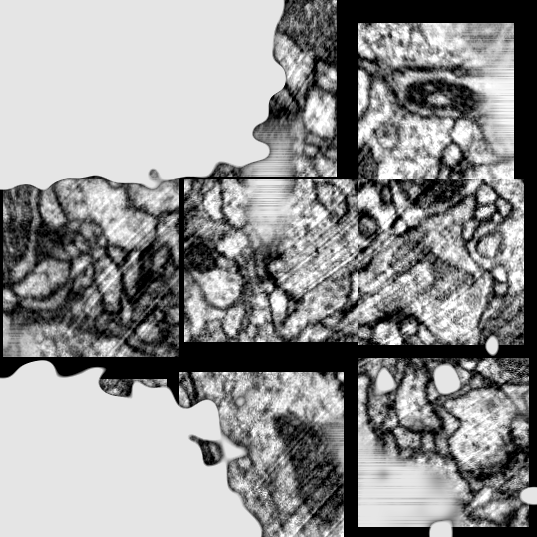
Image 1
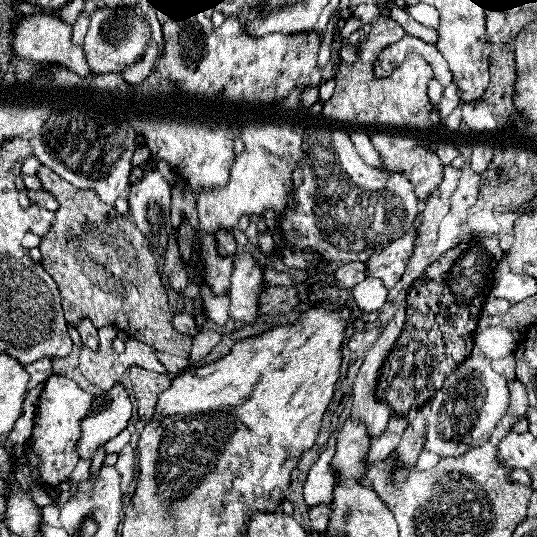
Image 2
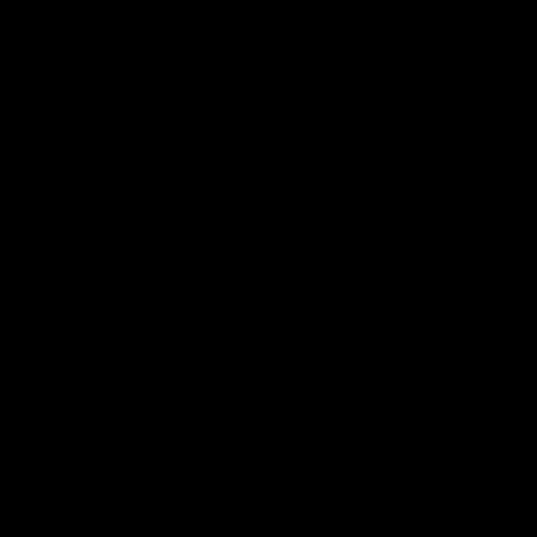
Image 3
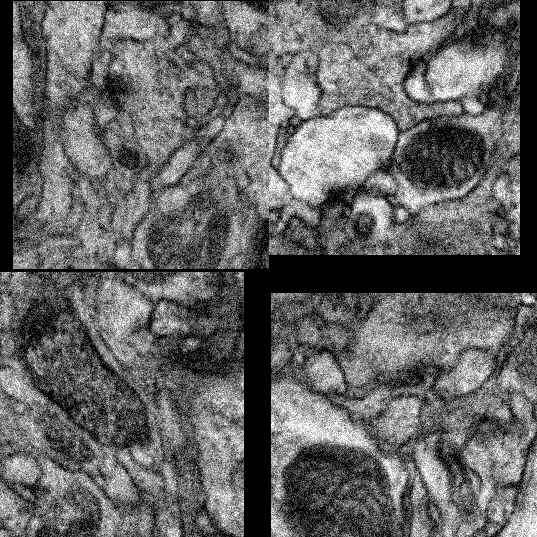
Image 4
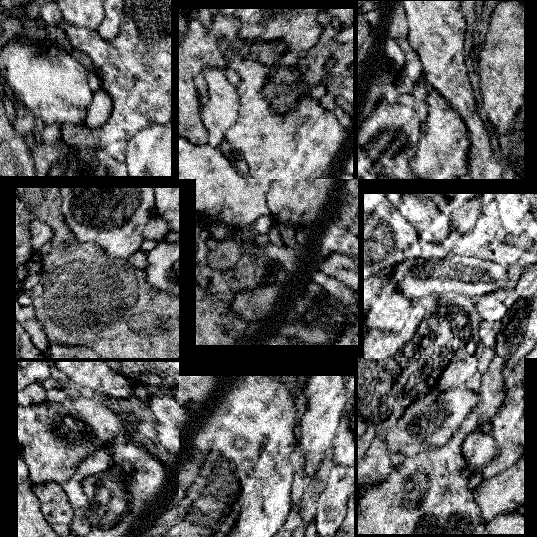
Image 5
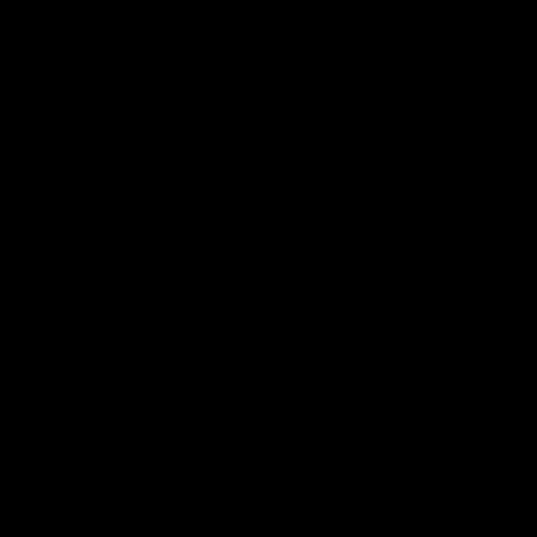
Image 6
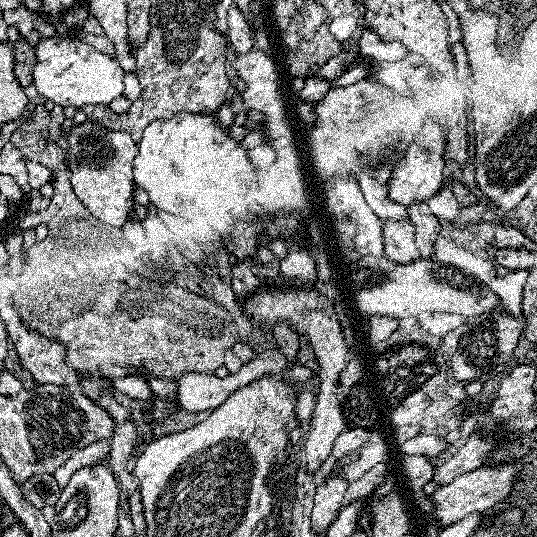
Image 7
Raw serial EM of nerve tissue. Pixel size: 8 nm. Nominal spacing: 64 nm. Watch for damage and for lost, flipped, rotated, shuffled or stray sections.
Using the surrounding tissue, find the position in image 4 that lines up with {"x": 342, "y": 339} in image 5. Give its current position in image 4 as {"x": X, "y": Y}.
{"x": 175, "y": 387}

